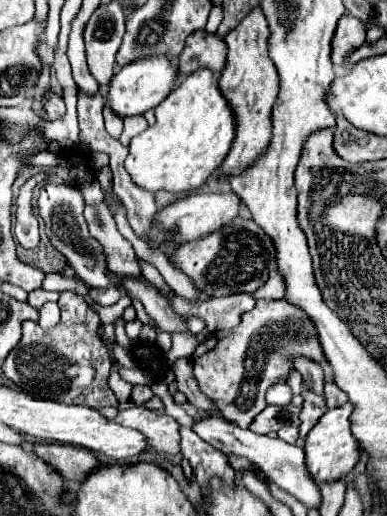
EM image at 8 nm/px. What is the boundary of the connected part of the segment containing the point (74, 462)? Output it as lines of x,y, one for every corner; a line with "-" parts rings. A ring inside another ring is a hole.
33,443
33,451
69,483
81,483
99,465
97,457
83,447
63,443

